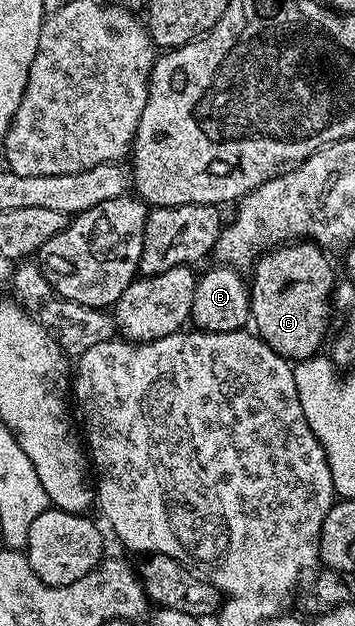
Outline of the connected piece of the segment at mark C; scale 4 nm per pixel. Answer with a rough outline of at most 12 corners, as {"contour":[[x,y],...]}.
{"contour":[[323,246],[252,266],[250,321],[291,363],[315,356],[336,280]]}

